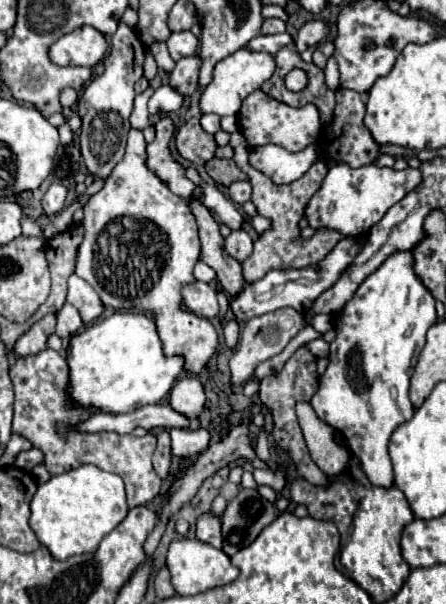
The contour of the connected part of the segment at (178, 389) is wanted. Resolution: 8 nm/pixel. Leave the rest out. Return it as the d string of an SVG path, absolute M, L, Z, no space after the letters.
M183 376L177 380L177 384L171 388L169 404L175 412L195 420L205 408L205 392L201 382L195 376Z

